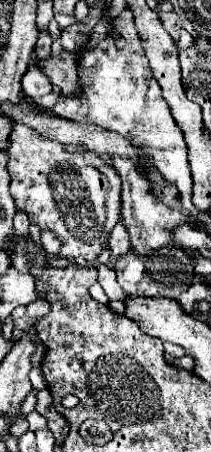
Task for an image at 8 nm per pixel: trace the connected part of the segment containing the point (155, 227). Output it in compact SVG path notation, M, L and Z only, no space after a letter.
M116 157L116 163L112 163L112 165L118 171L118 175L122 177L122 221L128 227L132 251L146 255L152 249L158 249L162 245L174 245L172 237L168 237L168 229L172 229L172 225L182 225L182 223L192 225L192 223L182 213L168 209L160 199L152 197L152 193L148 189L148 181L144 181L144 177L140 177L140 171L132 161L122 161L120 157Z

